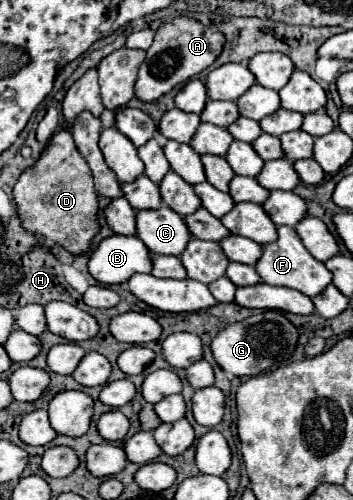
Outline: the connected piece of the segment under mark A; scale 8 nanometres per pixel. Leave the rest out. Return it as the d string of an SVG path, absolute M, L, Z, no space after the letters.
M180 16L170 24L164 24L156 30L154 44L146 52L146 60L140 66L136 80L136 100L140 102L156 102L160 96L168 94L178 84L186 84L192 76L206 70L222 52L224 36L210 26L200 24L198 20Z

